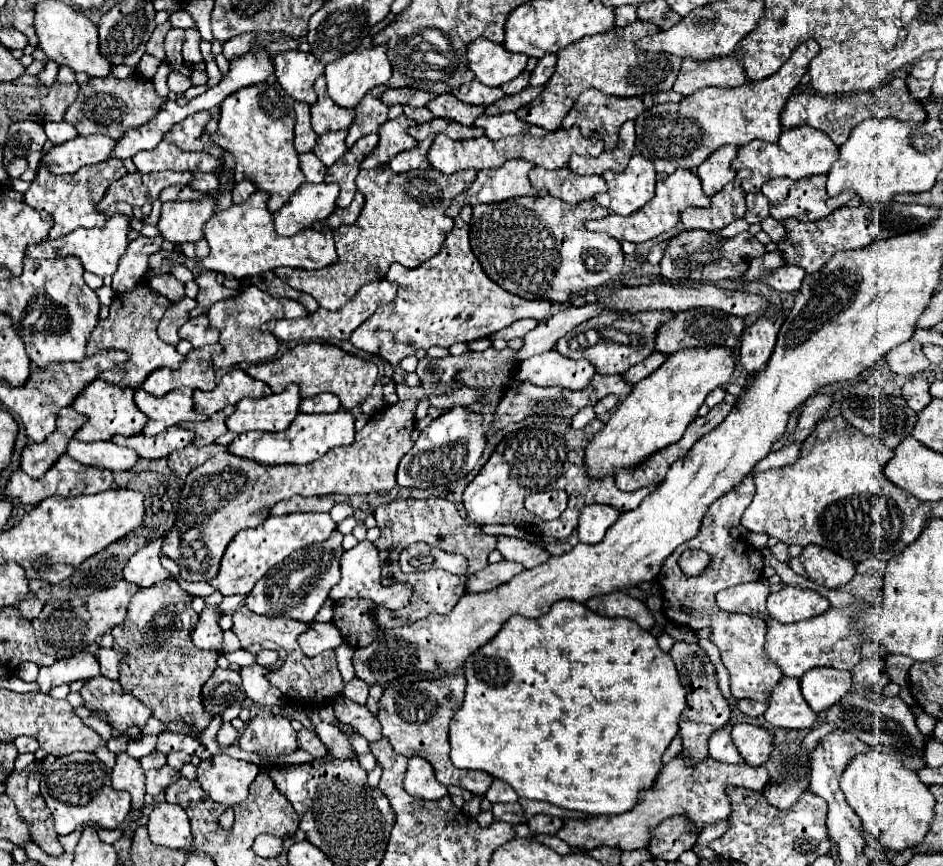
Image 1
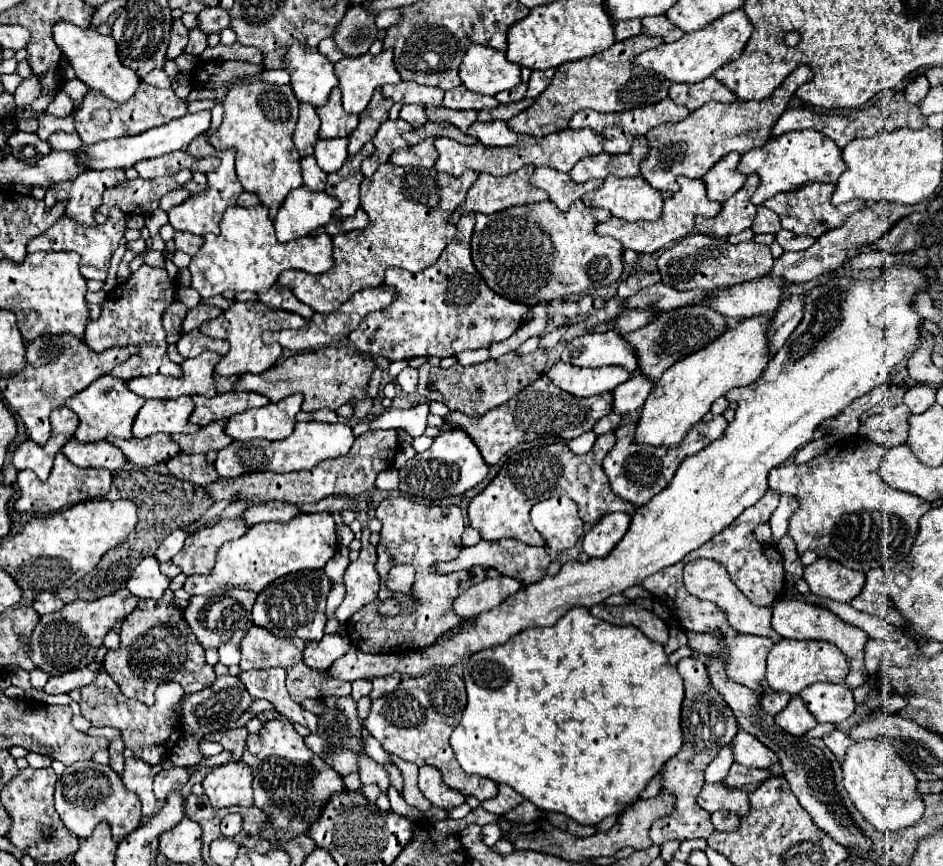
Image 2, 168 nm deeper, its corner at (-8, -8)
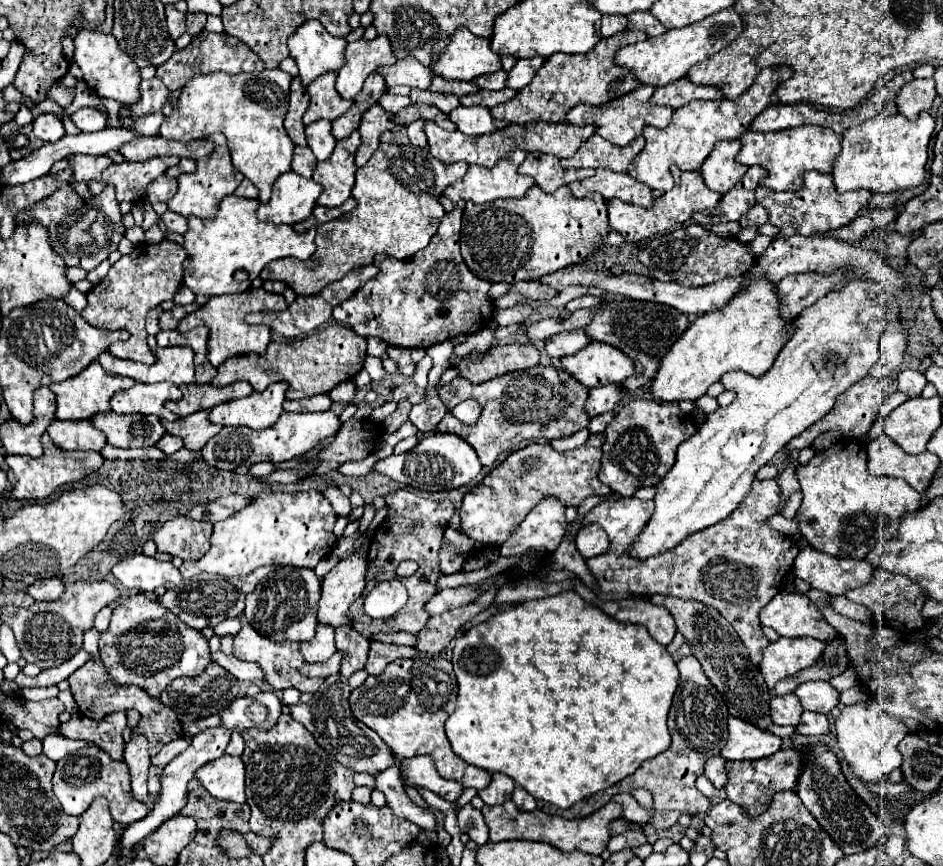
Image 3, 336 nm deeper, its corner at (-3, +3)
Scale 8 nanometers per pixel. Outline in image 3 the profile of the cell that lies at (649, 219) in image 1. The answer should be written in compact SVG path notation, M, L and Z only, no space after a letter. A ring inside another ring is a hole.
M676 165L670 167L670 173L674 177L674 187L670 191L666 191L664 195L660 195L658 199L654 199L654 205L650 209L644 209L644 207L638 207L638 205L628 205L628 203L622 203L622 201L608 201L608 219L610 219L610 227L614 231L618 231L626 241L630 243L636 243L640 239L648 239L656 233L662 233L678 223L684 223L692 217L694 211L708 211L712 207L716 207L716 203L722 199L722 195L718 193L712 193L704 181L702 181L702 175L698 171L680 171Z

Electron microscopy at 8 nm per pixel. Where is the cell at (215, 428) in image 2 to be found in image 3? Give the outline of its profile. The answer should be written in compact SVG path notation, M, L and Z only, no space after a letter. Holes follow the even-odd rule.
M196 411L188 417L166 421L162 419L162 425L170 435L176 435L184 441L184 447L190 451L200 451L210 437L214 437L222 427L208 421L208 411Z

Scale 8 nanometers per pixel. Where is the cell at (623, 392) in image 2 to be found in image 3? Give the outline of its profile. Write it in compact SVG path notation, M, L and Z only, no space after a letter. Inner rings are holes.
M618 383L590 389L584 411L588 417L596 417L596 415L602 415L606 411L612 411L618 405L618 401L622 399L622 395L624 395L624 391L620 389Z

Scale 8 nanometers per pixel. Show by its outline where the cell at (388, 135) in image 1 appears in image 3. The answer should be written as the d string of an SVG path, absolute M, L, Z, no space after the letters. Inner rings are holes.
M372 105L372 109L368 109L362 117L362 123L360 123L360 149L356 151L356 159L354 163L358 167L362 167L370 157L372 153L376 151L378 147L378 137L380 133L388 131L388 129L394 129L394 121L392 121L392 115L388 111L384 111L380 105Z

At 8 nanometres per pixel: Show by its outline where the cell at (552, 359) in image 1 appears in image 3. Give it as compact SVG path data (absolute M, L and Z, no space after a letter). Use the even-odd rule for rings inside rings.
M590 341L580 353L562 357L560 361L564 371L576 377L588 389L624 381L634 373L634 363L628 355L598 341Z

